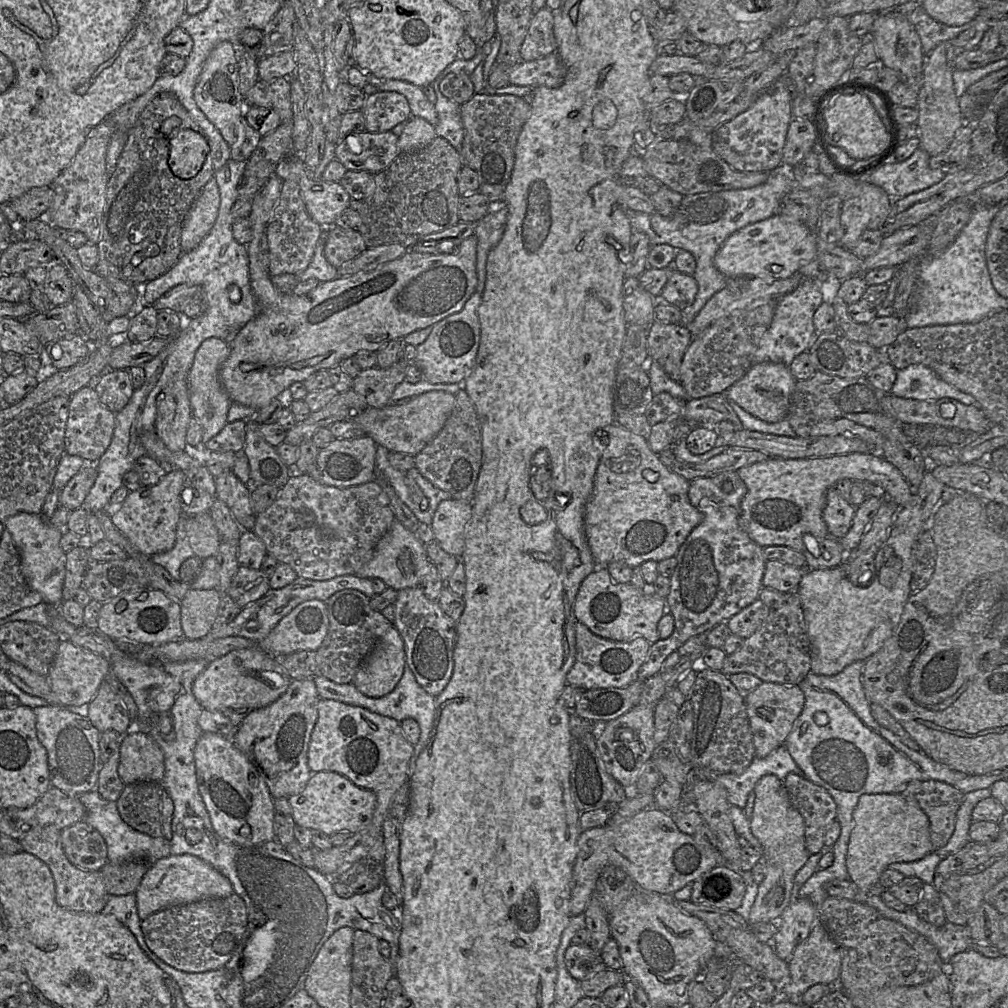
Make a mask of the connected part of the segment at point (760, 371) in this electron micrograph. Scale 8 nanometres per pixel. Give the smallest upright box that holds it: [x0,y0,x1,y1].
[726,362,796,423]

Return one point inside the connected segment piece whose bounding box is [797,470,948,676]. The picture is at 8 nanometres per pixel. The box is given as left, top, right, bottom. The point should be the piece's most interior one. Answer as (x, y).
(845, 623)

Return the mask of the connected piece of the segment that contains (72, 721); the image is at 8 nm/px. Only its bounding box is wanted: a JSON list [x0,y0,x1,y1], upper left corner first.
[33,704,100,796]

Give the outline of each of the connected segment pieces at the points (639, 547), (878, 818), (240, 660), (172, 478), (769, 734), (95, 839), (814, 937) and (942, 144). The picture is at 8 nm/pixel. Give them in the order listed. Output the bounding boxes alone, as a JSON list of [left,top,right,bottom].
[[584,421,704,568],[846,793,932,895],[192,646,291,726],[112,469,185,557],[745,682,804,758],[61,821,108,871],[779,921,841,1002],[915,41,964,157]]

